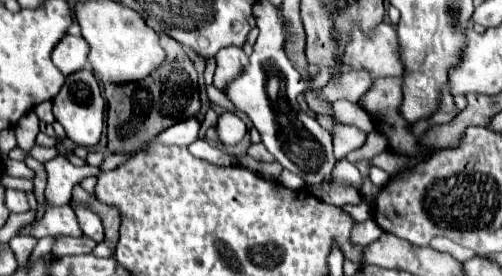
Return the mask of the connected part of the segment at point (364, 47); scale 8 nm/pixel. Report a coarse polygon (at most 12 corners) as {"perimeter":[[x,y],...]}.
{"perimeter":[[396,27],[354,29],[342,61],[374,79],[402,75]]}

